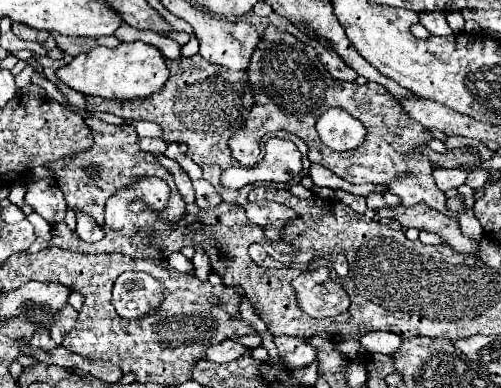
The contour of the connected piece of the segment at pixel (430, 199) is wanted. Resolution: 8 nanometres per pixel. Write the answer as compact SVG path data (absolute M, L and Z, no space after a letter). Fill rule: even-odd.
M268 25L264 29L262 39L252 55L252 63L254 59L260 59L260 83L252 83L254 107L250 111L246 127L234 133L234 137L230 137L228 141L230 153L240 165L254 167L258 163L260 139L264 135L274 131L290 131L308 145L310 163L328 167L340 179L348 183L378 183L384 185L386 191L396 193L404 205L426 203L428 207L446 213L446 197L434 185L428 155L420 151L422 147L426 147L432 135L426 127L418 125L418 121L412 121L412 117L382 85L356 85L332 79L326 67L320 63L320 57L312 45L274 25ZM332 107L348 111L352 117L360 119L366 125L368 135L354 151L336 153L322 145L314 129L316 117L318 113L324 113L324 109Z

